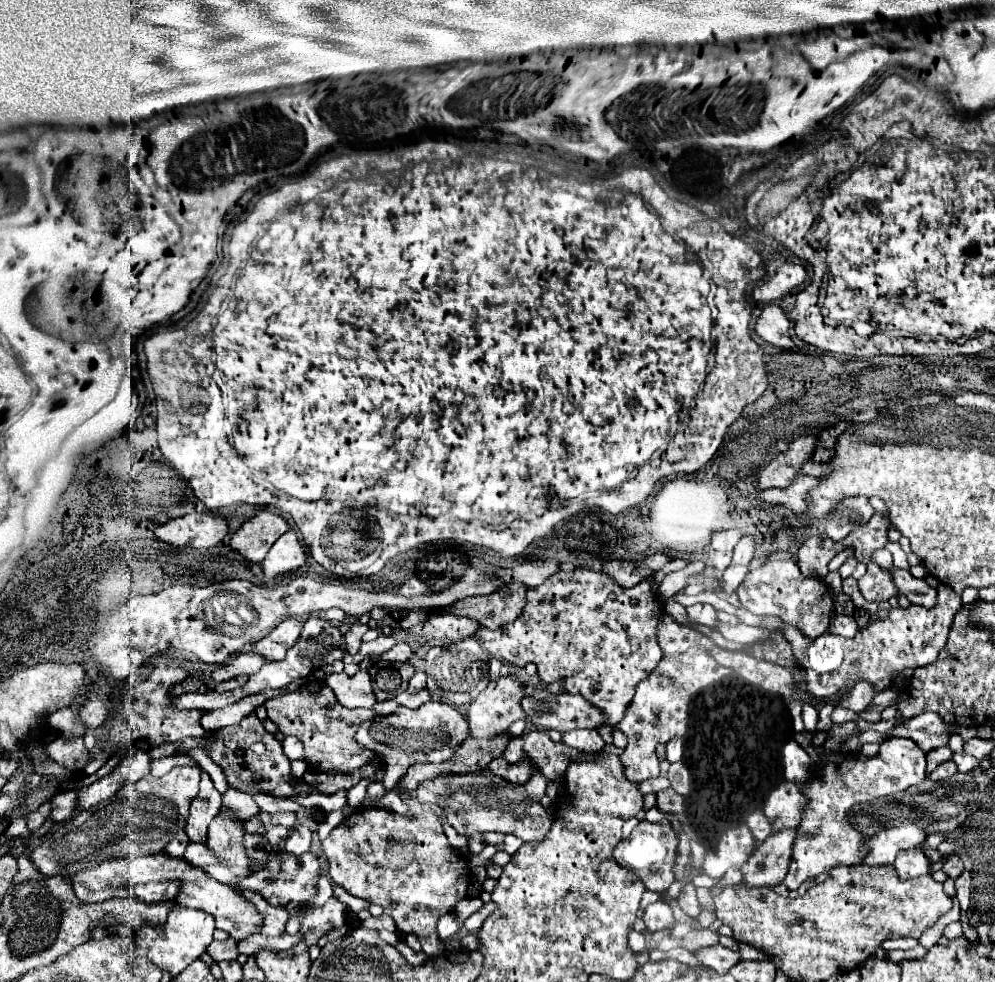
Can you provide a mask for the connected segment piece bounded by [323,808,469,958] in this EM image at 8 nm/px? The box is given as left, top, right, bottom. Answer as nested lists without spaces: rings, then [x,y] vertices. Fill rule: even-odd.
[[[363,808],[353,812],[353,816],[343,820],[323,840],[323,852],[327,856],[329,874],[335,884],[345,888],[351,896],[379,904],[383,912],[395,920],[395,926],[401,934],[415,934],[419,938],[423,952],[429,958],[441,956],[445,952],[445,946],[437,934],[437,920],[443,914],[451,912],[455,904],[465,898],[469,886],[469,870],[459,850],[455,850],[447,842],[447,836],[437,816],[423,816],[411,820],[397,814],[383,816],[383,812]],[[453,858],[457,858],[455,864],[451,862]]]

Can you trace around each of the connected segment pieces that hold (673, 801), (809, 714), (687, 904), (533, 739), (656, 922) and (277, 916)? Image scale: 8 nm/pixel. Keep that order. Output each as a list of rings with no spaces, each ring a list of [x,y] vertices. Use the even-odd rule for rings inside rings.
[[[669,788],[669,790],[661,790],[661,792],[657,792],[655,796],[657,796],[657,808],[659,808],[661,812],[673,812],[673,810],[682,809],[683,812],[685,811],[685,797],[678,793],[675,794],[673,788]]]
[[[803,704],[803,722],[805,722],[805,730],[813,732],[815,724],[817,724],[817,708],[813,704]]]
[[[693,884],[683,886],[683,890],[681,890],[677,902],[679,902],[681,910],[683,910],[687,916],[691,916],[691,918],[697,918],[697,916],[699,916],[699,912],[701,912],[701,904],[699,904],[699,900],[697,900],[695,886],[693,886]]]
[[[527,732],[509,742],[505,760],[513,764],[519,762],[519,758],[531,758],[549,781],[556,781],[565,774],[567,764],[575,754],[575,748],[569,748],[563,742],[553,742],[547,732]]]
[[[657,900],[657,902],[653,902],[653,904],[649,904],[649,906],[645,908],[645,912],[643,912],[643,922],[645,922],[645,926],[647,926],[649,932],[659,932],[659,930],[663,930],[665,926],[673,924],[675,918],[673,918],[671,908],[669,908],[663,900]]]
[[[245,890],[243,896],[257,908],[259,916],[263,918],[261,924],[261,934],[263,936],[281,936],[285,932],[285,924],[287,924],[287,912],[283,910],[283,906],[271,906],[258,892],[251,892]]]

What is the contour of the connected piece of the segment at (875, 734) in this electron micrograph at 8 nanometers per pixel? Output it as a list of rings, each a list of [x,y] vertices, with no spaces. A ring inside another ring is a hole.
[[[925,712],[919,716],[913,716],[909,720],[899,722],[897,726],[886,732],[868,730],[861,734],[861,743],[881,743],[891,737],[904,737],[919,742],[919,748],[925,752],[935,750],[939,746],[947,746],[949,738],[957,734],[957,726],[941,720],[935,712]]]

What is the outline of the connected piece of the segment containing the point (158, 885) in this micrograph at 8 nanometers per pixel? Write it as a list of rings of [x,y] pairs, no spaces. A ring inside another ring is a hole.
[[[161,880],[137,886],[135,898],[141,902],[171,902],[177,894],[179,886],[175,880]]]

